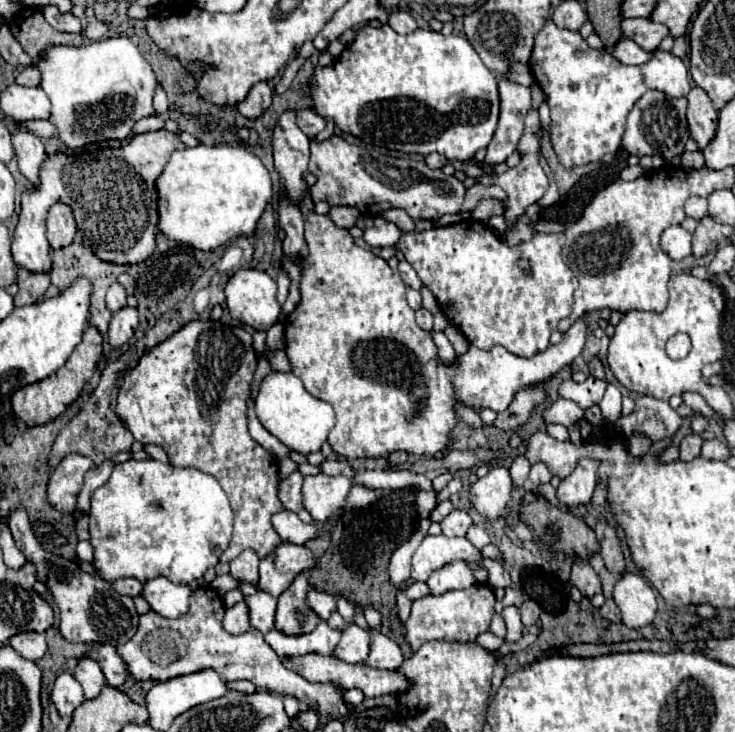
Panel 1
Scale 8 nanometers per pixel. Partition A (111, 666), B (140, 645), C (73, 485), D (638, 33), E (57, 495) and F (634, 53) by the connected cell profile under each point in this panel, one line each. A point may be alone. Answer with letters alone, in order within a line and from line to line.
A
B
C E
D
F

